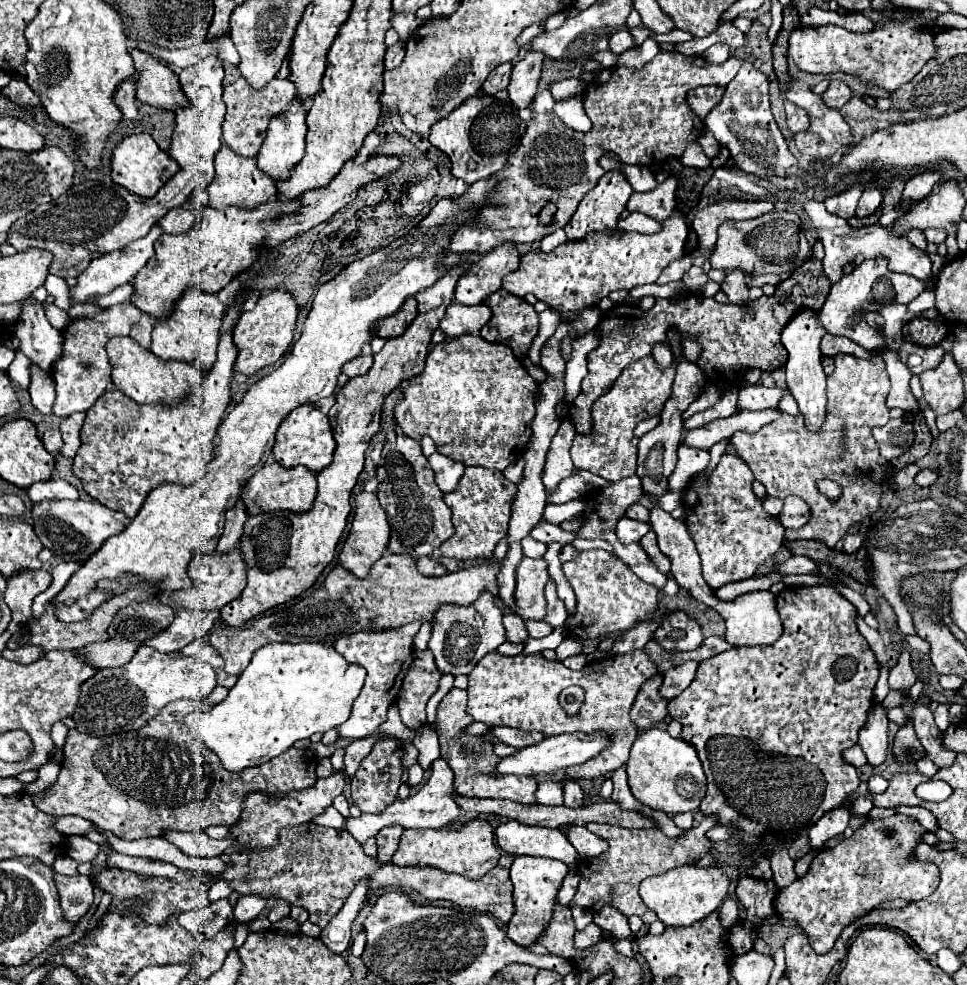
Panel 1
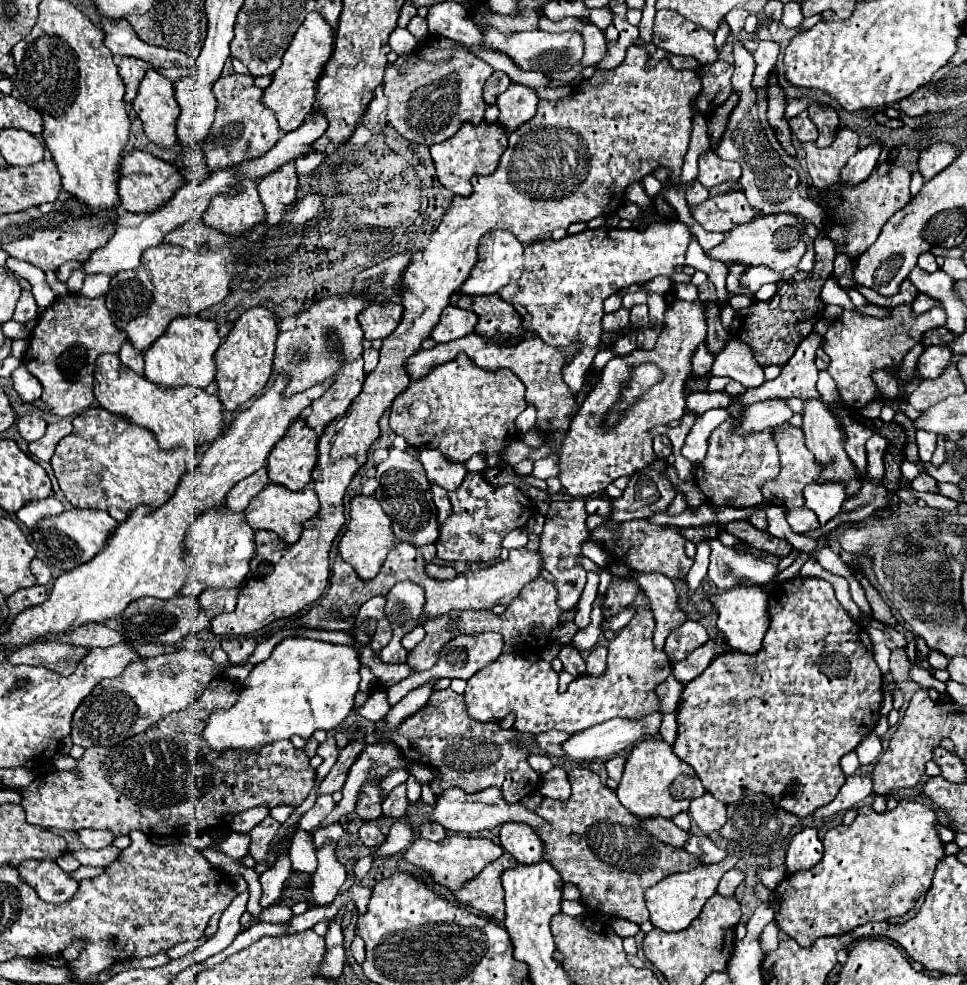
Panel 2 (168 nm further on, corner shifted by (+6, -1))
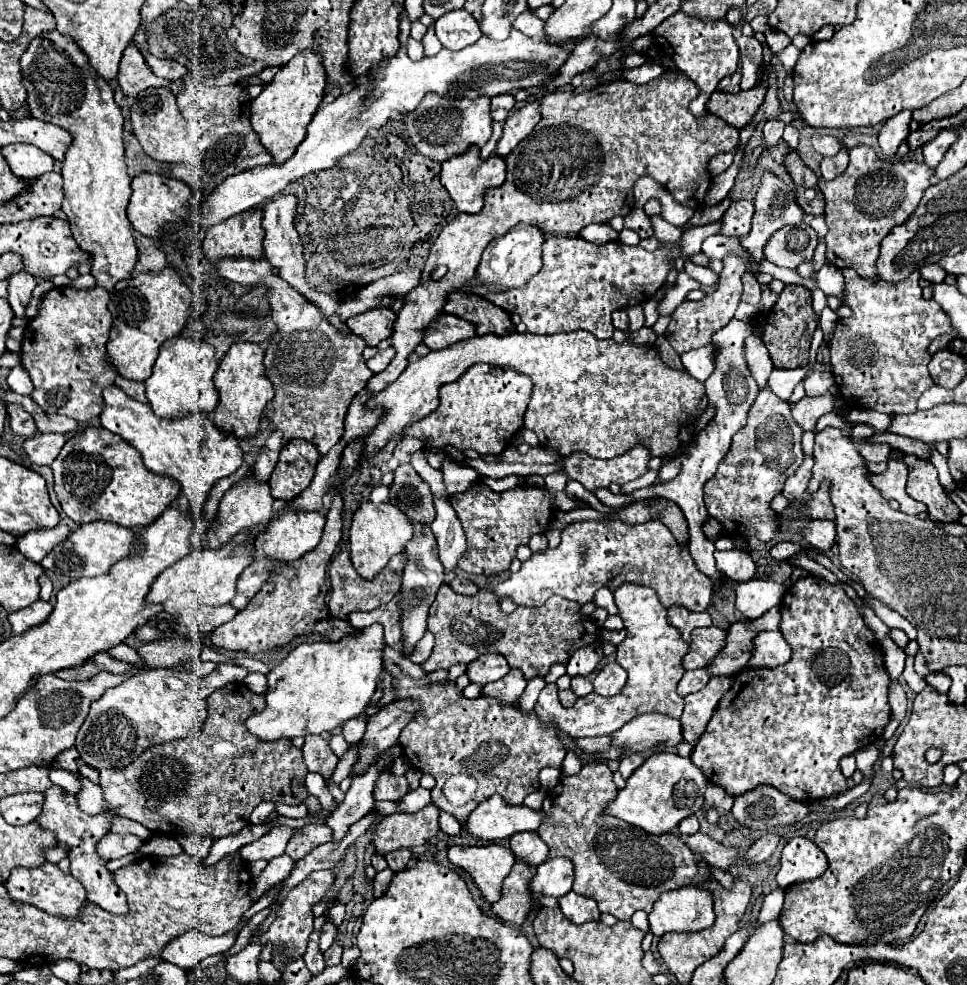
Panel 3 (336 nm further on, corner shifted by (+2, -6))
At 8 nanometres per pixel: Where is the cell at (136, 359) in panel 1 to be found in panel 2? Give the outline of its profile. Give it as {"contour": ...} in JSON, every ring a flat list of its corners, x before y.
{"contour":[[102,354,96,360,96,386,94,396,98,404,114,414,128,416,130,422,140,424,152,430,160,442,160,448,168,450,174,446,188,446,194,448,192,452,198,454,204,442,212,442,222,432,222,404,214,400,204,390,194,386,180,386,180,388,164,388,150,382,146,376,136,376,132,368,120,362,118,354]]}

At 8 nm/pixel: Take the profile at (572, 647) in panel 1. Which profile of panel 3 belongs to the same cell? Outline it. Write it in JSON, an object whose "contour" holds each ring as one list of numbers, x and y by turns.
{"contour":[[572,677,572,691,576,693,576,697,584,697,588,693,592,693,592,681,588,677]]}

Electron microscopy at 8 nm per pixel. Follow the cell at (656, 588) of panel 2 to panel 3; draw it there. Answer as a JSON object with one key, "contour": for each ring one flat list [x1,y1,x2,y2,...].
{"contour":[[672,607,672,609,668,609,668,619,670,619,670,623,676,629,680,629,682,639,688,641,688,643,690,643,692,629,696,629,696,627,710,627,712,625,712,617,710,617,708,611,692,613,692,611,684,609,684,607]]}

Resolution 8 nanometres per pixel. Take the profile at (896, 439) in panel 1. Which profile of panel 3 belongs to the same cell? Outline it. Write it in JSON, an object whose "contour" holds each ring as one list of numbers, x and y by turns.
{"contour":[[864,441,860,443,858,447,858,453,866,459,866,461,872,461,872,463,880,463,880,461,886,461,888,455,890,455,890,445,882,445,882,443,872,443,872,441]]}

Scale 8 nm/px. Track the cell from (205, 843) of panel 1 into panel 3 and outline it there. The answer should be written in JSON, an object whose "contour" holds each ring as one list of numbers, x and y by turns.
{"contour":[[276,825,264,837,260,837,258,841,242,847,240,855,244,857,246,863,252,863,256,859,270,861,278,855,284,855,284,849,286,849,286,845,288,845,288,841,294,833,296,833,296,829,290,829,286,825]]}

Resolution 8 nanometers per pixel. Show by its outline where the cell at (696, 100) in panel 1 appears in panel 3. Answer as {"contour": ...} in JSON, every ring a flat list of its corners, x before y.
{"contour":[[732,73,732,75,724,77,720,81,718,89,724,93,740,93,740,73]]}

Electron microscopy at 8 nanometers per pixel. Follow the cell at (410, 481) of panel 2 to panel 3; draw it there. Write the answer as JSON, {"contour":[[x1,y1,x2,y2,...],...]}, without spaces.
{"contour":[[400,465,396,469,396,479,390,487,390,501,408,515,412,523,428,525,434,521,434,497,428,483,420,479,412,465]]}

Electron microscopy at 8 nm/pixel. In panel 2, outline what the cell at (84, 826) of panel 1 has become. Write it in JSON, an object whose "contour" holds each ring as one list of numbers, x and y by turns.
{"contour":[[82,828,82,830,76,830,76,834,86,848,96,848,96,850,110,846,110,842,114,840,112,832,106,832,106,830,86,830,86,828]]}

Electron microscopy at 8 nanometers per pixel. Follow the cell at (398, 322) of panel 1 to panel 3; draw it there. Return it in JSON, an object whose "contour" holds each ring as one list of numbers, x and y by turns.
{"contour":[[372,307,360,313,358,317,350,317,346,325,356,335,360,335,366,341,366,345,376,347,380,341,392,335,394,321,396,321,396,313,390,307]]}

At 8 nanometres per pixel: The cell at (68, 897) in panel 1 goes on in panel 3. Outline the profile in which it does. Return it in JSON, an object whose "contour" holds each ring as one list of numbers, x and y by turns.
{"contour":[[44,863,36,869,24,869,24,867,16,867,10,873,10,879,4,885,8,889,8,895,16,901,16,903,26,903,26,905,34,905,50,915,56,917,64,917,68,921,76,921,80,917,80,907,86,901,86,891,82,887,80,881,76,881,72,875,60,871,60,867,56,863]]}

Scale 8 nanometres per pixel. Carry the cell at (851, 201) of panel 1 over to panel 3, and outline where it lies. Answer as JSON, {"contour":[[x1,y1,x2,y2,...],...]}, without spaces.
{"contour":[[904,109,882,125,882,129,878,133,878,145,880,145,884,155,894,155,898,151,898,145,910,135,912,113,914,111]]}

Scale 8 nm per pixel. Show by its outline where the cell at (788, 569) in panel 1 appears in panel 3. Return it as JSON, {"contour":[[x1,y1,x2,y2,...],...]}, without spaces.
{"contour":[[716,551,716,565,732,581,750,581,756,575,756,565,744,551]]}

